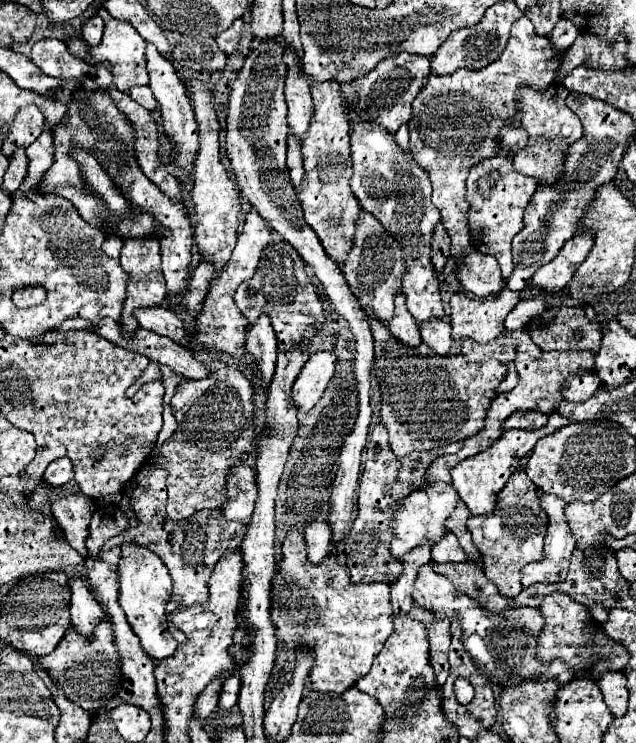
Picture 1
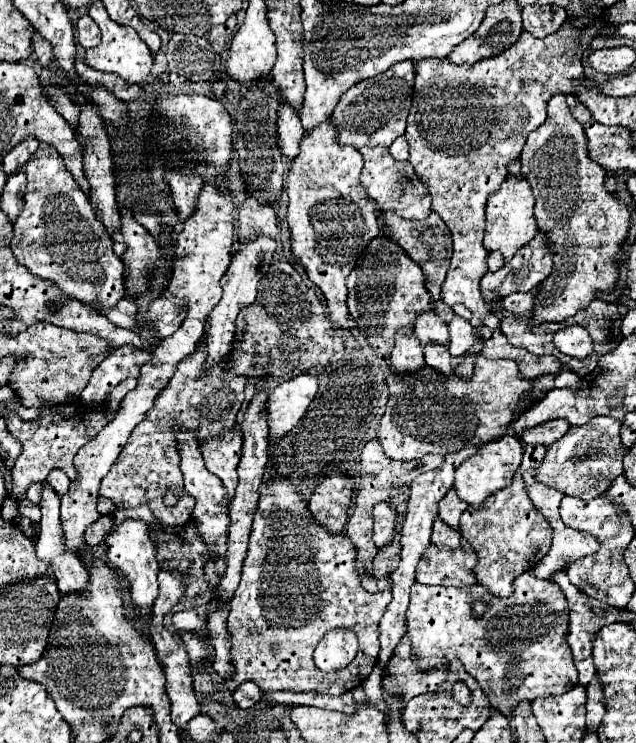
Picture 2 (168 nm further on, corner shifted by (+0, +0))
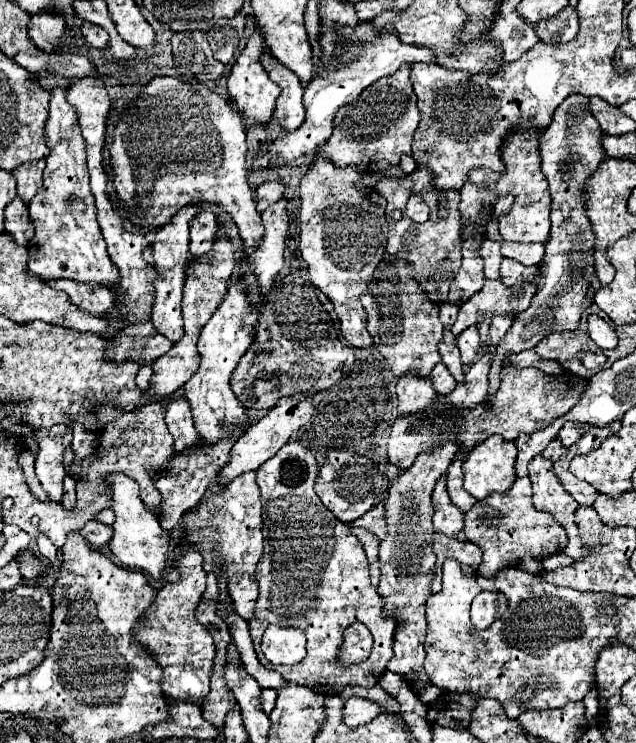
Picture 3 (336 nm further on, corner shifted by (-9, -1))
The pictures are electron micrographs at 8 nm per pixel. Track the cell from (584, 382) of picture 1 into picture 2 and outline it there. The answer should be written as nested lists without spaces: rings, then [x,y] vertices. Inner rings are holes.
[[[571,370],[559,372],[555,376],[555,388],[573,388],[573,390],[577,390],[579,382],[581,382],[581,378],[575,372],[571,372]]]

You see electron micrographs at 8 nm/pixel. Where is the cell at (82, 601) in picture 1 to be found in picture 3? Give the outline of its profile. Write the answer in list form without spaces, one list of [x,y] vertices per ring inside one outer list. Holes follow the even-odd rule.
[[[64,424],[54,425],[54,429],[42,429],[34,433],[40,443],[40,453],[36,457],[36,475],[48,493],[50,501],[62,503],[62,479],[66,475],[62,467],[62,453],[64,447],[70,445],[72,433]]]

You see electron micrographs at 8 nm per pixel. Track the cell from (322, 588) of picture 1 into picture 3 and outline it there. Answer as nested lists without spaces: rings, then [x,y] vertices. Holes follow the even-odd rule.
[[[300,443],[284,445],[278,455],[268,459],[258,469],[258,487],[262,493],[262,535],[264,553],[256,565],[256,579],[260,595],[256,599],[254,619],[248,621],[254,651],[266,669],[278,671],[286,681],[304,685],[322,695],[338,695],[344,687],[364,685],[372,687],[386,671],[392,659],[392,641],[396,621],[384,617],[384,599],[370,585],[368,561],[362,543],[352,529],[336,519],[314,493],[316,459]],[[270,623],[284,627],[300,627],[308,639],[308,655],[296,665],[272,665],[264,661],[260,651],[262,633]],[[350,623],[364,623],[372,637],[374,647],[366,663],[350,669],[338,669],[334,663],[342,631]]]

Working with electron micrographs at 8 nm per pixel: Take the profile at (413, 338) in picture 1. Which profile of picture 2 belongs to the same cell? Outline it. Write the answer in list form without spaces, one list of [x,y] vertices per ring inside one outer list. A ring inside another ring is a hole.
[[[395,334],[395,348],[389,358],[391,370],[399,376],[419,372],[425,366],[423,358],[423,346],[415,338],[415,334]]]

